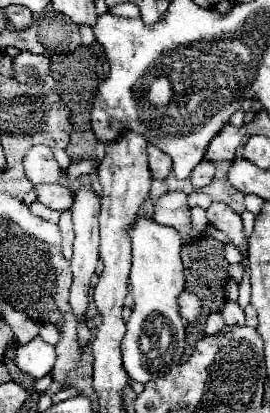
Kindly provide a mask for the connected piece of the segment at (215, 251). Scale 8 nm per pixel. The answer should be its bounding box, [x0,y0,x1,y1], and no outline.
[182,237,228,339]

